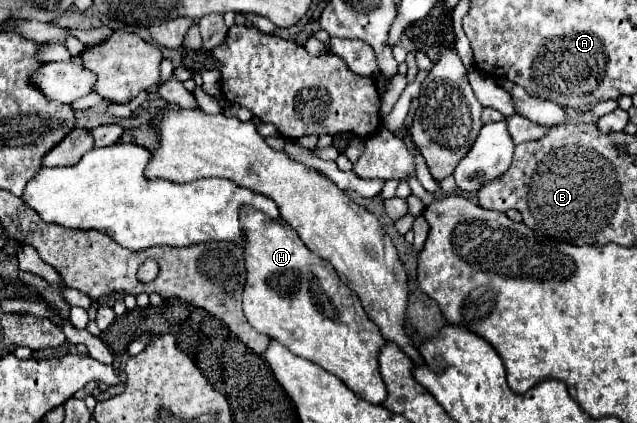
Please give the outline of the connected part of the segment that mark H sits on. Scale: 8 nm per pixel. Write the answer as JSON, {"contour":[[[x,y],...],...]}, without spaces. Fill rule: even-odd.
{"contour":[[[242,206],[240,210],[240,228],[244,232],[242,250],[246,264],[246,282],[242,292],[242,308],[248,322],[268,338],[278,340],[296,356],[320,364],[324,370],[336,374],[358,398],[364,398],[372,404],[382,404],[386,398],[386,386],[378,370],[378,348],[384,346],[384,338],[376,324],[364,312],[360,300],[350,288],[338,278],[332,264],[316,256],[306,248],[296,230],[284,220],[270,220],[264,212]]]}

